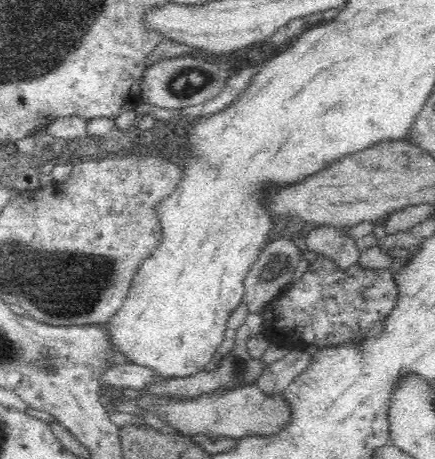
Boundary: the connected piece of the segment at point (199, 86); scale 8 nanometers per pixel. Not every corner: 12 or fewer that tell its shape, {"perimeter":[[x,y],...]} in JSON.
{"perimeter":[[189,55],[143,71],[142,102],[163,109],[202,105],[229,73]]}

